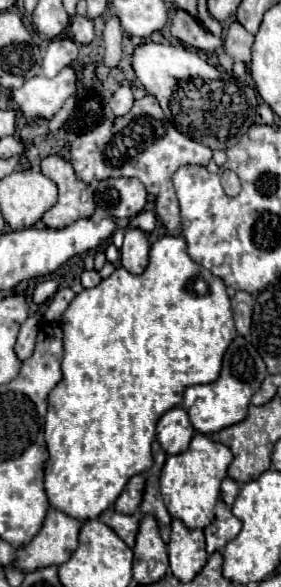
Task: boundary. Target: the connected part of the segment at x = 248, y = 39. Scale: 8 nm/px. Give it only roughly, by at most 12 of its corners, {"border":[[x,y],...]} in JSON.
{"border":[[232,22],[224,50],[234,62],[250,62],[254,34]]}

